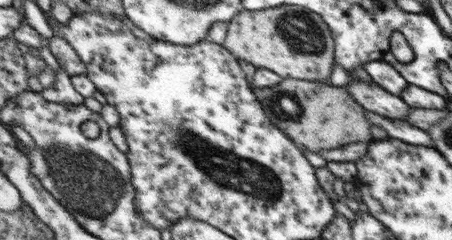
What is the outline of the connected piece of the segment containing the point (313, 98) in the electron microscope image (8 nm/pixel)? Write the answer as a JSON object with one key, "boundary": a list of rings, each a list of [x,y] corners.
{"boundary":[[[284,79],[277,86],[253,88],[253,92],[272,124],[301,148],[320,153],[350,142],[372,140],[370,122],[364,116],[366,110],[348,96],[345,87],[336,88],[320,81]]]}

